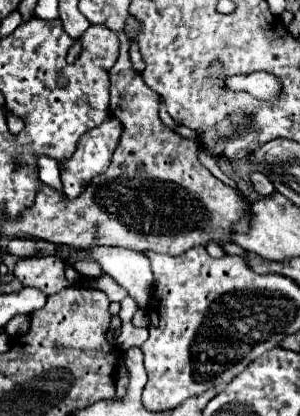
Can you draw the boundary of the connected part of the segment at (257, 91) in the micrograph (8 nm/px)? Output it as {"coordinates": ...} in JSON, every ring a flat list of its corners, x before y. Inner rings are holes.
{"coordinates":[[248,73,248,75,228,75,224,77,226,89,246,91,260,101,278,101,282,97,282,83,272,73]]}

